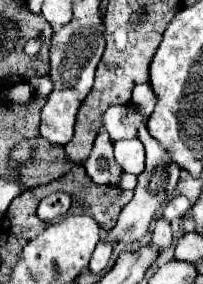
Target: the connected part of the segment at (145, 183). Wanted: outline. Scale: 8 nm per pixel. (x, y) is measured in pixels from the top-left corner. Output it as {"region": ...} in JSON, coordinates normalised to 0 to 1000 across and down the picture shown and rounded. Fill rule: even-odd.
{"region":[[[714,433],[685,447],[685,489],[704,496],[714,532],[724,532],[724,588],[685,616],[685,644],[665,658],[665,694],[606,729],[606,743],[586,757],[586,778],[576,778],[576,799],[557,799],[527,820],[527,849],[537,856],[567,856],[567,849],[645,856],[645,849],[695,842],[724,820],[724,799],[754,778],[764,743],[783,736],[783,722],[803,715],[803,701],[862,665],[862,651],[882,637],[882,588],[872,588],[872,574],[852,574],[842,553],[833,553],[833,539],[803,525],[803,511],[783,511],[764,496],[764,482],[744,482],[744,468],[724,461]]]}

